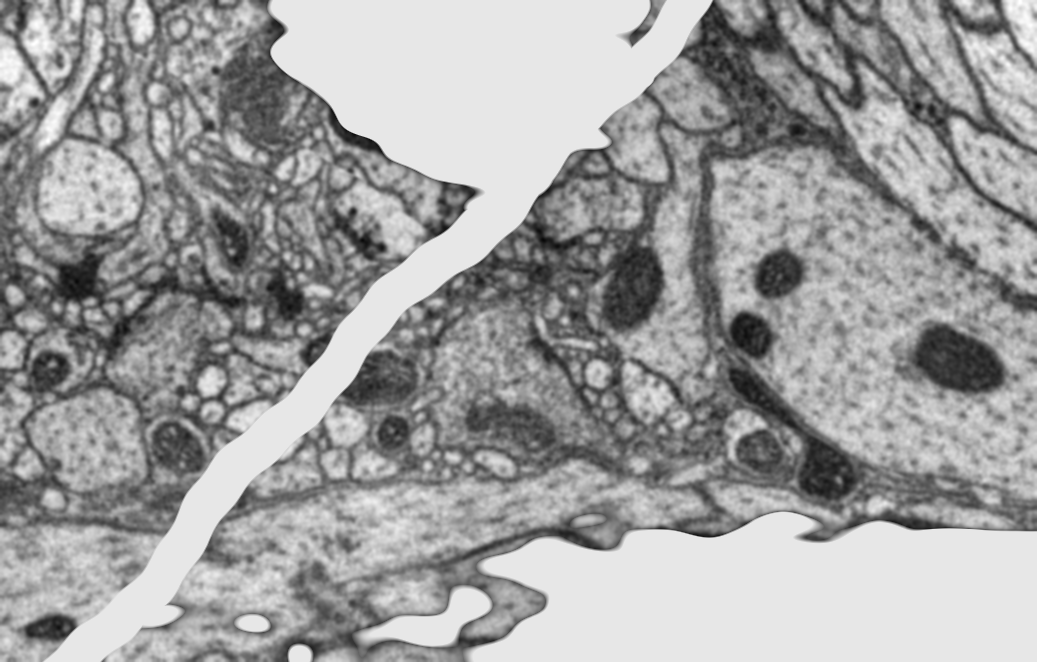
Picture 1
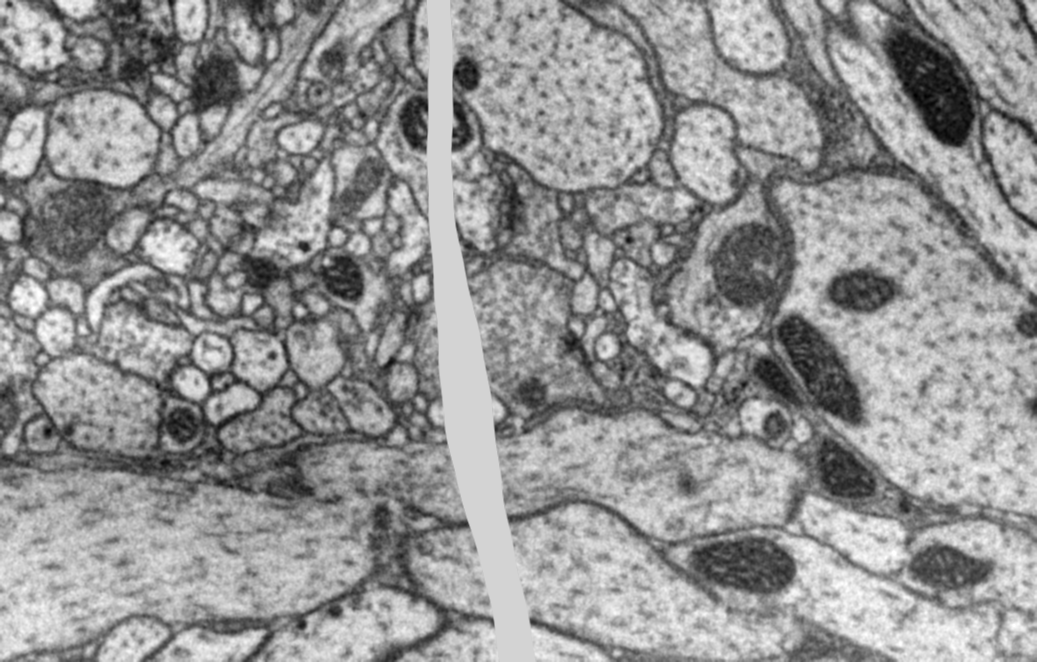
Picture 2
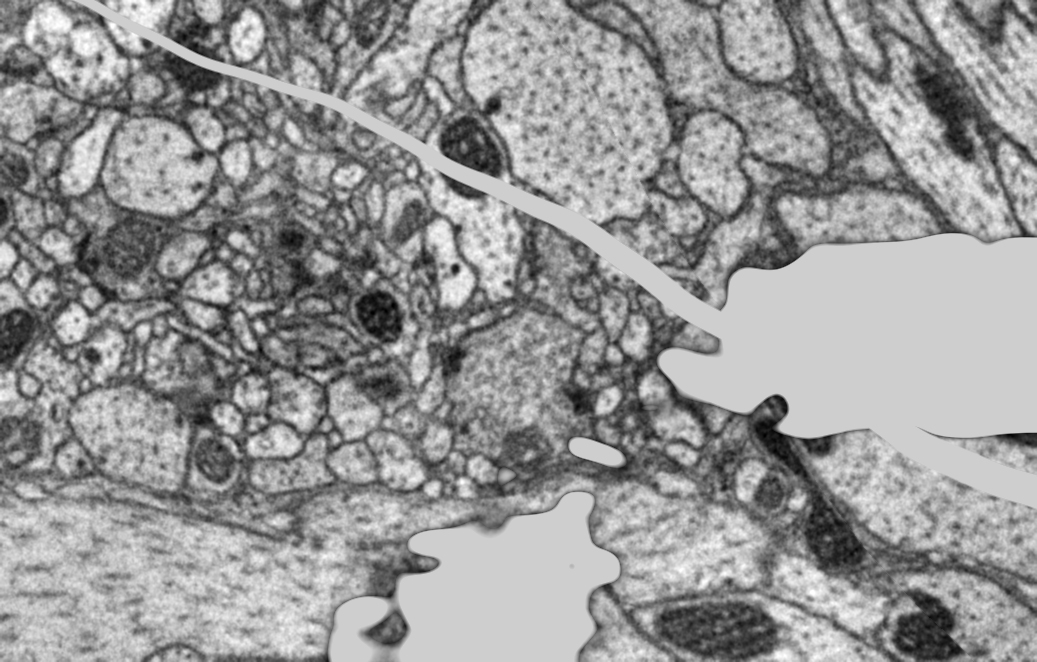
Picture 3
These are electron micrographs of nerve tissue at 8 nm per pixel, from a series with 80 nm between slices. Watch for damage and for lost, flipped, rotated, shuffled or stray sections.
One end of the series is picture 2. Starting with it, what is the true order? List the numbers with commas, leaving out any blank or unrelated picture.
2, 3, 1

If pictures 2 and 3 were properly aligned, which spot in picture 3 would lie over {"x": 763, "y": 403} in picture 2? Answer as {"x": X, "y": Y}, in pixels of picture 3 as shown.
{"x": 762, "y": 464}

